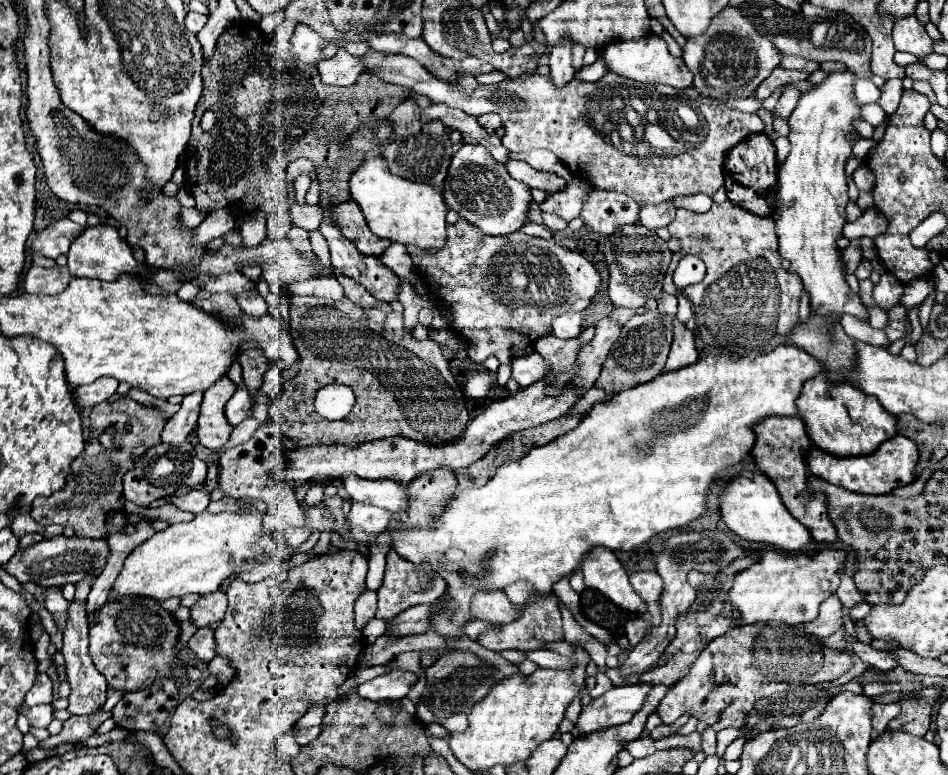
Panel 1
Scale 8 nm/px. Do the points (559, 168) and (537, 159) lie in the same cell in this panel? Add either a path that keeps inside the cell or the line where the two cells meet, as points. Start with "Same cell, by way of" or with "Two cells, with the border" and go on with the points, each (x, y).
Same cell, by way of (555, 168)

